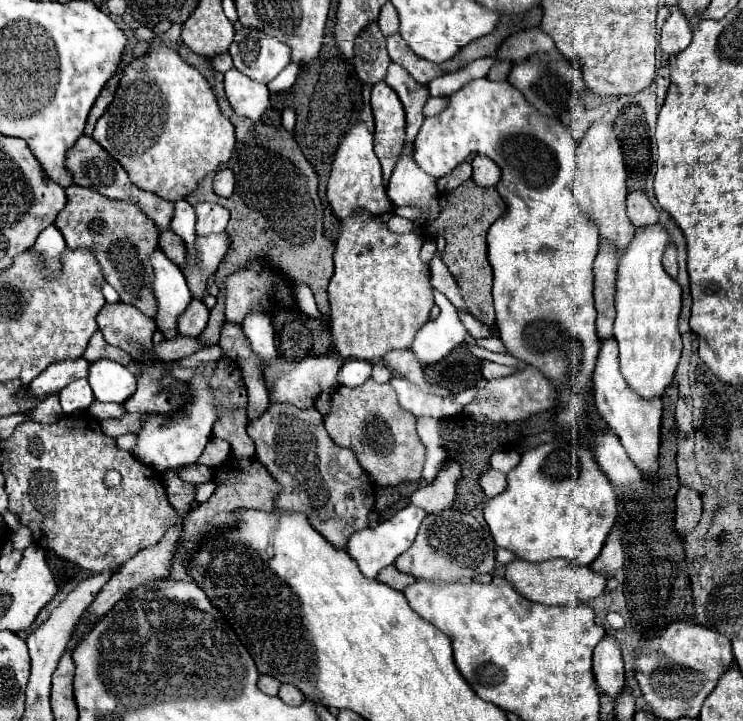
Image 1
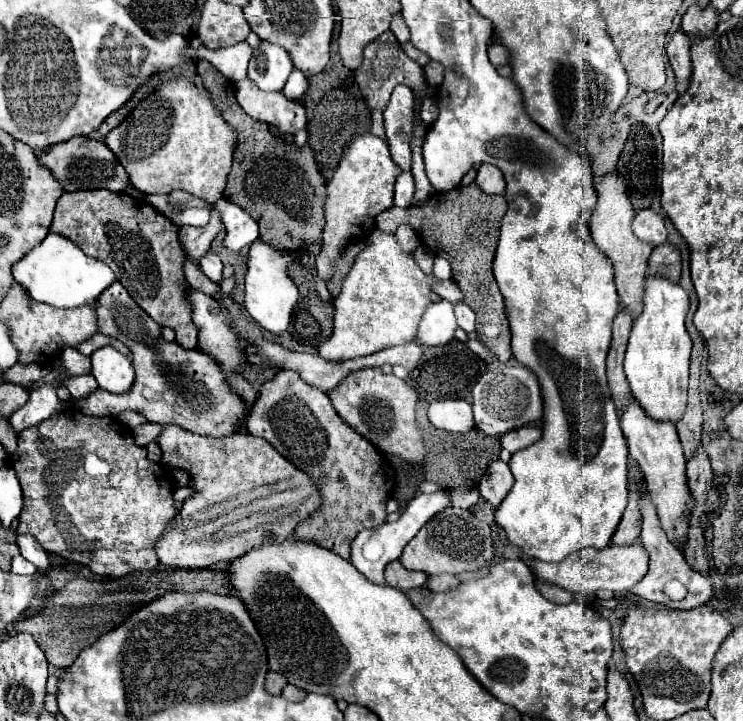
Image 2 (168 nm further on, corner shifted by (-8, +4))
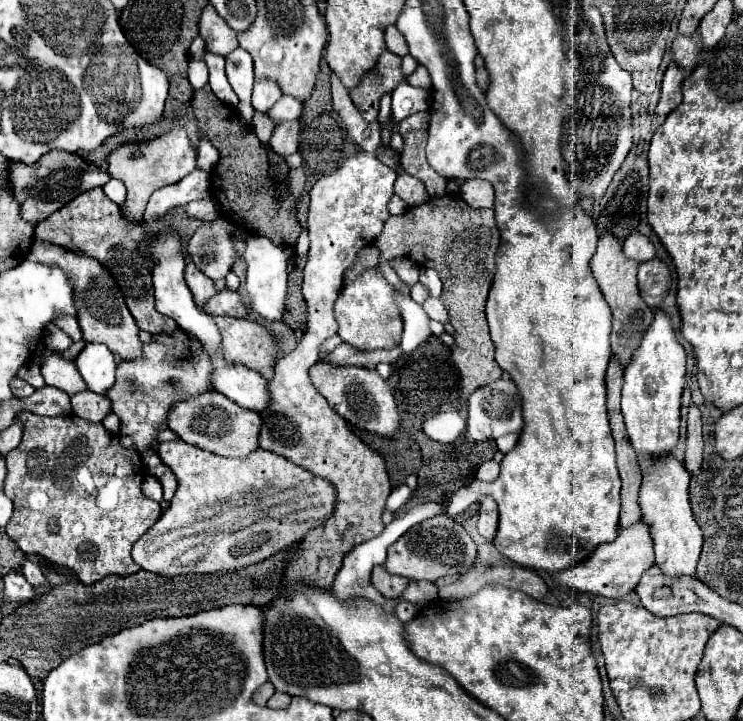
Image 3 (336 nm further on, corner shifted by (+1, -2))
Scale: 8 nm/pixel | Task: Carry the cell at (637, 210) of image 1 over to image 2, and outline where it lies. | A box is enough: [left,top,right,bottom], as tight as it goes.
[633,209,667,247]

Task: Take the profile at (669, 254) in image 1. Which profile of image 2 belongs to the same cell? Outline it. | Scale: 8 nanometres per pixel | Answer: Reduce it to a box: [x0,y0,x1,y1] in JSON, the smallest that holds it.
[649,243,681,283]

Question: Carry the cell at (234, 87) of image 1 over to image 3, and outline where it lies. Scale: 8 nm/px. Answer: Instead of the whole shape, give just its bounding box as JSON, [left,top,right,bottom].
[272,121,300,155]

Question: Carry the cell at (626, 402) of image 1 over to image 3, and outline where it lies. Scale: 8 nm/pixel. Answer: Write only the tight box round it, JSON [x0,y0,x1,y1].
[638,455,702,575]

